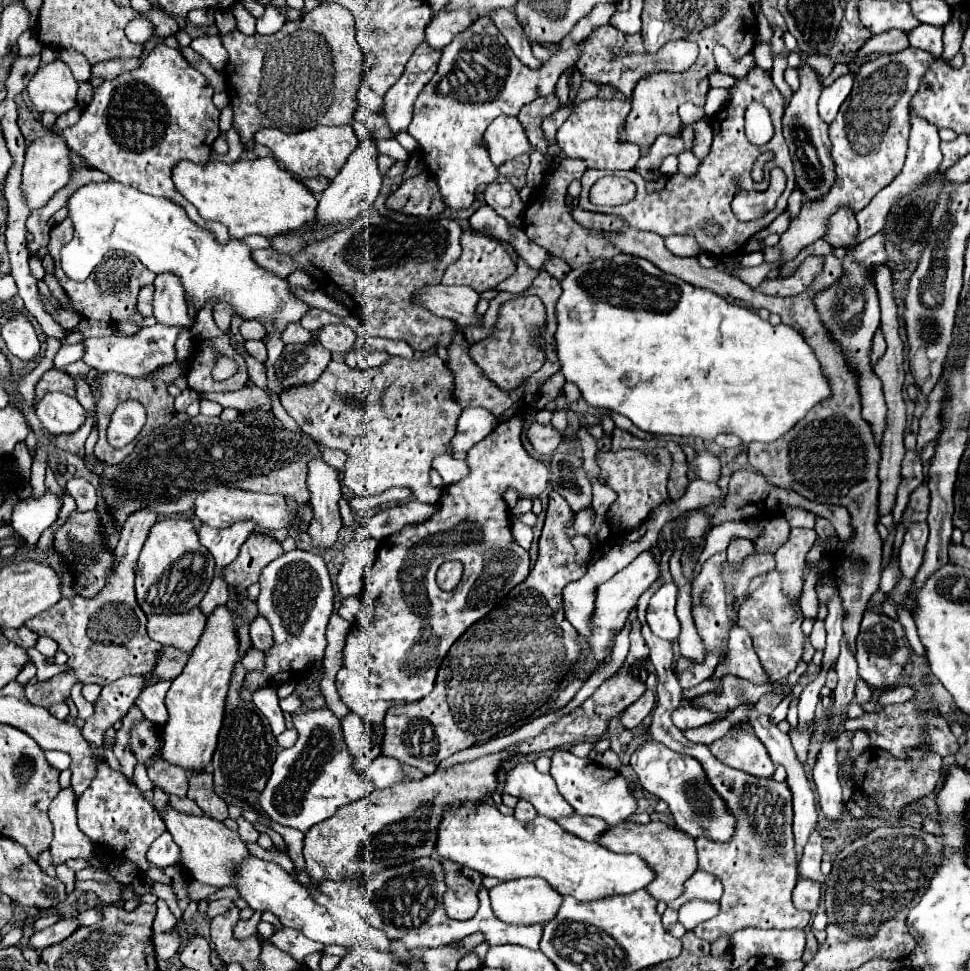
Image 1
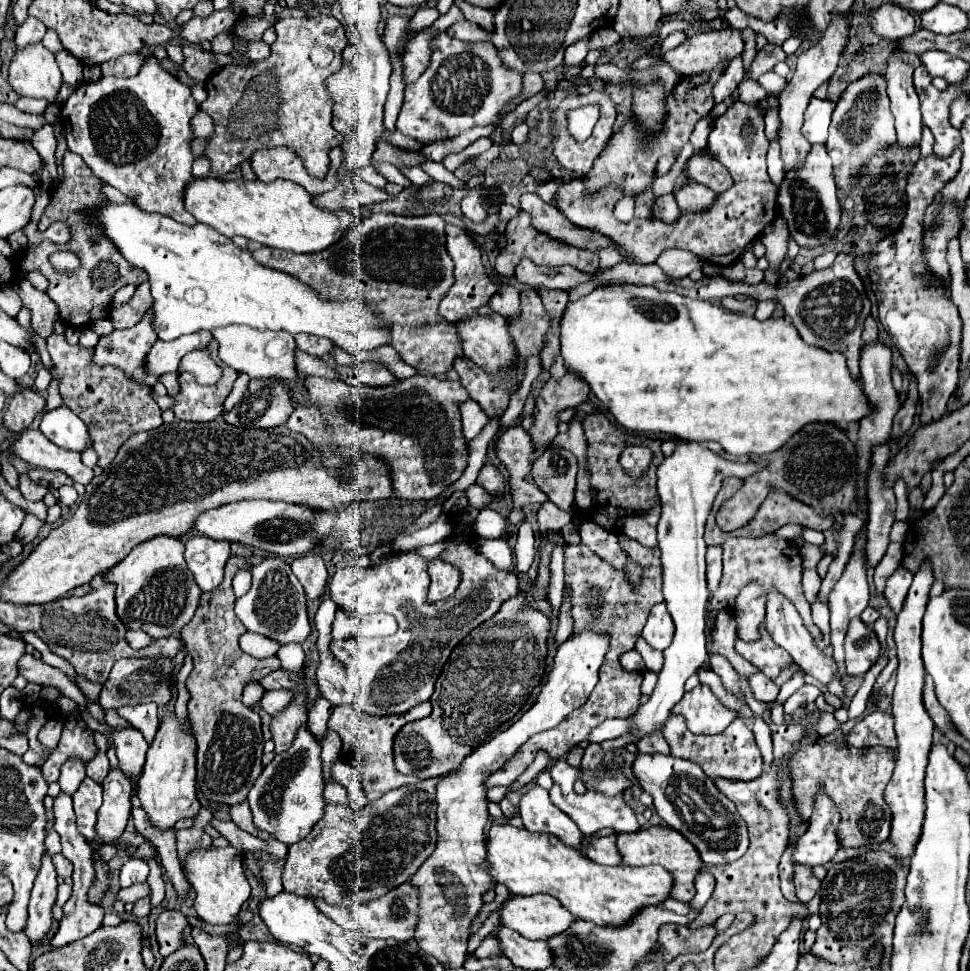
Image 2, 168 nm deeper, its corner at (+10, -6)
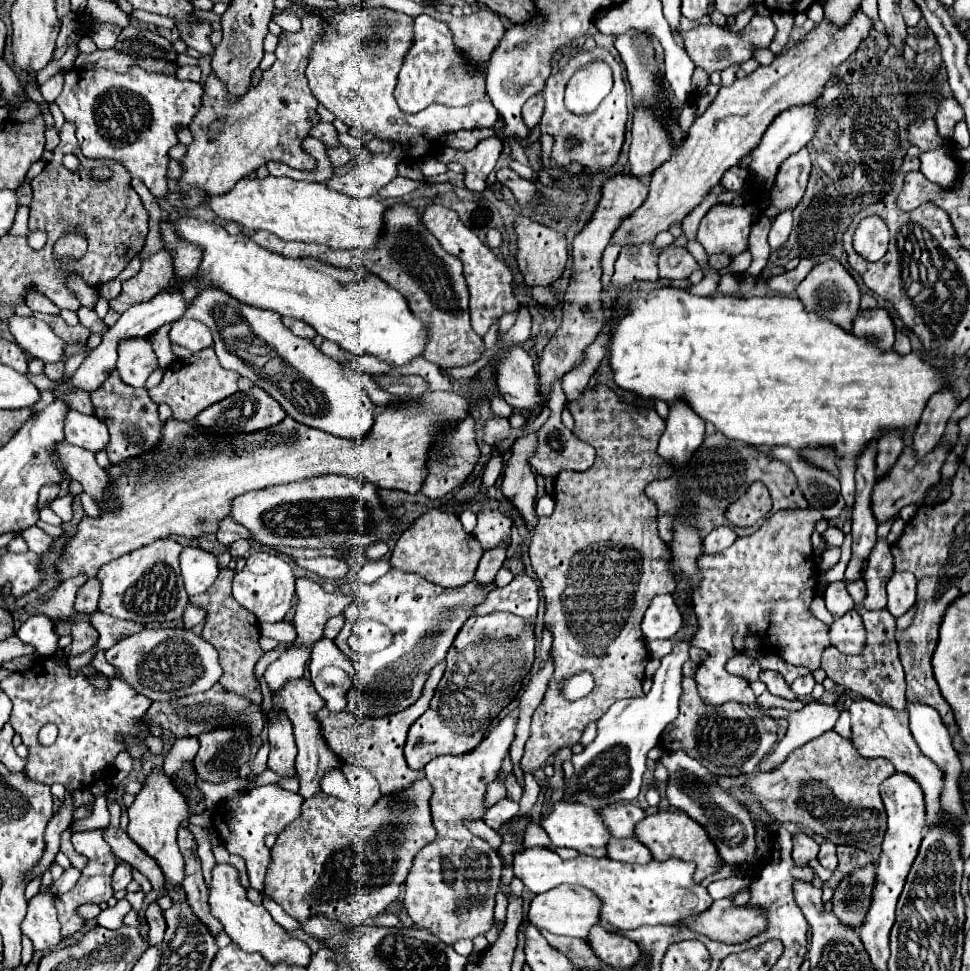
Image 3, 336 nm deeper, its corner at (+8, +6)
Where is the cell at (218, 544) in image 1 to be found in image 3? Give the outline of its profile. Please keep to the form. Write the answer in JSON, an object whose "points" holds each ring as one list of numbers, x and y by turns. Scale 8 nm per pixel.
{"points":[[186,546,180,554,180,568,188,596,200,594,212,586,218,576,218,558,214,552,204,548]]}

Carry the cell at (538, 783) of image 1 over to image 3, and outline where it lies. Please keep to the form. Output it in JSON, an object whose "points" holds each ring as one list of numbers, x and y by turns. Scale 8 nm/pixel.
{"points":[[550,800,548,802,548,812,540,816,540,826,544,832,550,836,552,846,564,846,564,848,576,848,580,854,586,856,606,856,606,842,610,838,610,832,604,828,598,812,590,806,570,802,570,800]]}

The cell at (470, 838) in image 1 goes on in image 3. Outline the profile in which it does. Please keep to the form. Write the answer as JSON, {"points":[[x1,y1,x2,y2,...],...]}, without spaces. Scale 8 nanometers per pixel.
{"points":[[524,848,520,852,514,852,512,868,514,868,514,876,520,878,524,882,524,886,534,894,546,892,560,884,578,884,578,886,592,890,598,896,598,900,602,902,600,922,612,924,618,930,632,930,632,928,644,926,644,924,676,924,684,916,708,910,708,906,712,904,712,898,708,896,706,888,702,888,700,884,696,884,692,880,694,864,682,862,676,858,668,858,664,862,652,860,648,864,624,864,624,862,616,862,610,858,594,858,594,856,578,856,572,860,562,860,556,854,556,850,550,850,550,848]]}

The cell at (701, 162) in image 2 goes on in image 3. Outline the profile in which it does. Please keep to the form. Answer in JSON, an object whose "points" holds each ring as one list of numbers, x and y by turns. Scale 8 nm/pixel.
{"points":[[740,164,734,166,734,168,730,168,730,170,726,170,724,176,722,176,722,180,720,180,720,184,724,188,728,188,728,190,744,188,746,182,748,182,748,170,744,166,740,166]]}

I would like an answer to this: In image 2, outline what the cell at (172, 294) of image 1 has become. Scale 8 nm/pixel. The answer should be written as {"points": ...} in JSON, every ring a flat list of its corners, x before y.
{"points":[[148,310,144,320,134,328,114,330,112,334,102,336,96,344,94,364,116,366,126,374,126,378,134,380,136,384,154,386,158,376,146,372,146,352,150,352,150,348,158,340,150,316,152,312]]}

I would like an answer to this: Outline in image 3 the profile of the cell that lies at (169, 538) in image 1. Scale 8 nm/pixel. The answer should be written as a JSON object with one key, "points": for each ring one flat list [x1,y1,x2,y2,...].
{"points":[[160,538,108,564,102,564,98,570,98,580,102,582,98,610,122,620,134,620,142,624,154,620,182,620,184,610,188,606,188,594,184,590,184,580,180,576,180,552,182,544,178,540]]}

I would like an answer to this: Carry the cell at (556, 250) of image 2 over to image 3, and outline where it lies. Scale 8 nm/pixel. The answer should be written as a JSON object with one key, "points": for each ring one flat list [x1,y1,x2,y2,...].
{"points":[[520,216,514,220,514,232,518,240,516,264,518,264,518,270,524,274,524,280,528,286,550,286,556,278,562,276,564,266,568,262,568,242,562,232,542,226,526,216,524,218]]}

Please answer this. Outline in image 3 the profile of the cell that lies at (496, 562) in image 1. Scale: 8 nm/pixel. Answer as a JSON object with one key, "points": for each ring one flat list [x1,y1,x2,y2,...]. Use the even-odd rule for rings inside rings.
{"points":[[390,568,388,574,372,584,362,584,356,580,338,580,336,594,356,594,354,602,346,608,346,624,342,632,334,638,336,646,348,654,356,668,354,686,348,692,348,710,356,716,388,716,396,714,420,698,420,692,430,676,430,670,446,658,456,634,464,622,474,614,474,608,486,600,486,596,496,588,494,582,480,586,476,580,460,588,440,588,428,582,422,574,404,572,400,568],[356,620,378,620,390,628,394,634,392,644,380,652,360,656,348,644]]}

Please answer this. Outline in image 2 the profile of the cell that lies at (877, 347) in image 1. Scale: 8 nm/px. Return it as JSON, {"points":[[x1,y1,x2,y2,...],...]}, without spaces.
{"points":[[868,316,868,318,866,318,866,324,864,324,864,330,862,330,862,340,864,340,864,342,872,342,872,340,876,340,876,338,878,338,878,326,876,326,874,318]]}

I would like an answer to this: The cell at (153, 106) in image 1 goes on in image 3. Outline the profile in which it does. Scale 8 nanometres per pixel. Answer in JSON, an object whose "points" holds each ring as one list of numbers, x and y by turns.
{"points":[[138,64,130,66,126,72,116,70,84,70,74,68,64,74,64,90,58,96,58,106,66,118,66,122,76,126,76,138,82,148,82,154,88,158,110,158,122,164,132,178,140,178,146,188,156,198,168,196,168,150,176,146,176,128,188,126,194,114,200,108,202,86,198,82,184,82,176,76,168,76,162,72,148,72]]}

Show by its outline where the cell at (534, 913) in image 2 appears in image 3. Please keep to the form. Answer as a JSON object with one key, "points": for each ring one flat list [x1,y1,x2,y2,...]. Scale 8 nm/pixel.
{"points":[[560,884,548,892,536,894,530,902,528,908,528,920,540,930,548,930,552,934,564,934,564,936,574,936,574,938,586,938,588,930,592,924,598,922,598,912,600,912,600,902,592,892,588,892,582,886,570,886,570,884]]}

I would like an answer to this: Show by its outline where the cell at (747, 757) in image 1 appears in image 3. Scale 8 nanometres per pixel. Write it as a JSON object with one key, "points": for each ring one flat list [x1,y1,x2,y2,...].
{"points":[[684,678,682,690,680,714,662,732,660,746,670,752,680,748,692,752,692,756,696,756,696,760,700,760,700,764,716,776,752,774,776,744,776,722,758,708,744,706,740,702,728,702,720,708,706,708,696,692,694,678]]}

